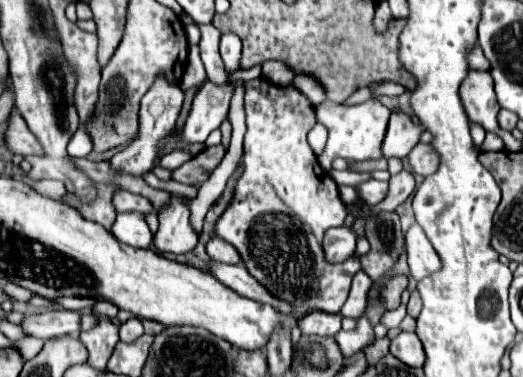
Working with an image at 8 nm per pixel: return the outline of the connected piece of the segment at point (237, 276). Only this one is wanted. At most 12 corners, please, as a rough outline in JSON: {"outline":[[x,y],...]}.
{"outline":[[211,264],[213,276],[237,294],[291,314],[293,306],[267,292],[245,266]]}

